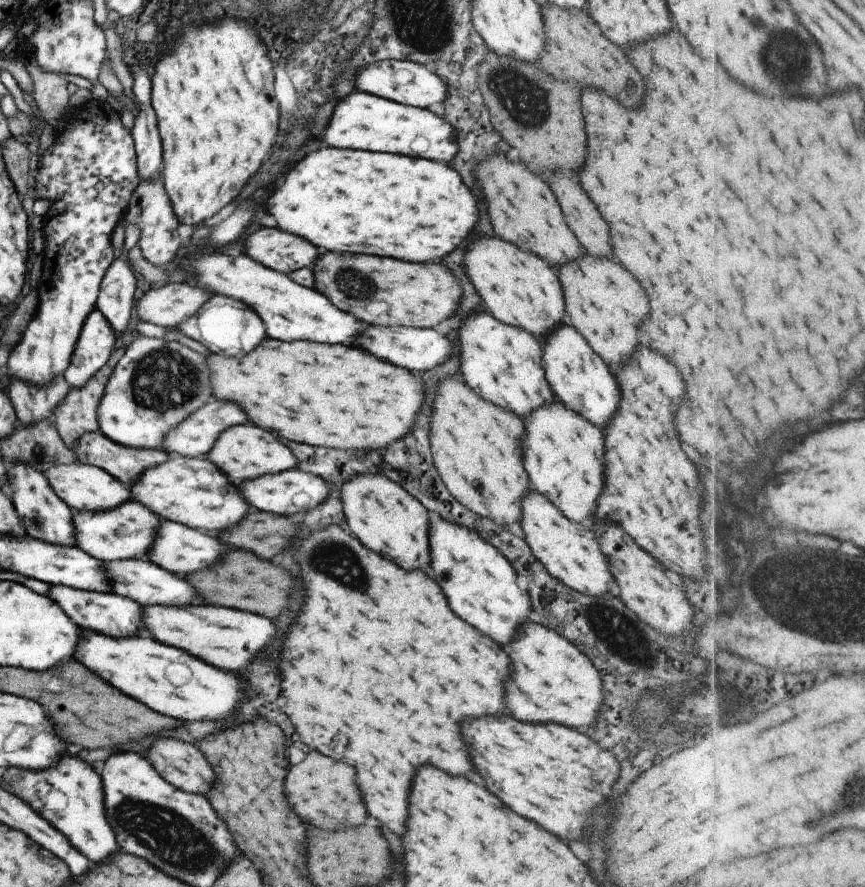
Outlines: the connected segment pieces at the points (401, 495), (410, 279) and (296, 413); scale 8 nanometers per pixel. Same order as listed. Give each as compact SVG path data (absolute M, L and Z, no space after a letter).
M366 474L360 478L352 478L342 486L341 501L345 517L345 524L356 534L356 538L372 552L382 554L384 558L390 558L392 562L398 562L398 566L404 566L404 570L424 570L430 576L430 546L429 531L431 520L428 518L426 508L412 498L402 486L388 480L384 474Z
M323 250L312 270L317 292L324 294L339 310L368 325L432 328L450 318L462 298L456 276L444 264L408 264L377 255Z
M266 340L244 358L224 358L212 354L208 358L211 388L218 400L236 402L254 425L266 426L278 438L326 446L338 450L380 450L404 438L416 424L424 404L424 384L403 367L392 366L366 350L312 344L312 342L276 342Z

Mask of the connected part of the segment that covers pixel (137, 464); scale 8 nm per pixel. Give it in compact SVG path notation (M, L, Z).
M100 432L88 433L82 436L82 439L72 450L77 455L80 463L93 465L94 467L108 472L108 474L128 488L132 487L146 470L159 466L169 460L169 454L165 451L160 449L132 449L121 446L120 444L116 445Z

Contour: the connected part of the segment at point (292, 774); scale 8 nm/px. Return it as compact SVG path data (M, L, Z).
M310 752L308 758L298 766L292 766L286 776L284 784L288 802L301 820L316 828L328 828L332 831L342 830L346 826L360 826L366 822L368 810L362 802L362 792L354 776L354 768L342 762L334 762L320 752Z

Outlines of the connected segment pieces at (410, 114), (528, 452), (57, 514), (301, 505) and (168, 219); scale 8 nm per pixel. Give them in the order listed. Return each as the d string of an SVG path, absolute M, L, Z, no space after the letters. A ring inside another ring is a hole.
M358 90L338 100L323 133L323 143L338 149L412 155L446 163L458 152L454 128L444 117L440 118L428 109L402 105Z
M555 398L539 410L532 412L524 421L525 438L521 448L524 454L524 467L528 472L532 490L544 496L553 506L562 512L565 518L576 523L586 524L593 521L598 509L598 498L605 486L604 434L600 428L592 426L581 415L564 407Z
M12 463L7 466L6 484L12 489L13 506L16 508L17 516L25 529L25 534L55 546L75 546L77 533L73 522L74 510L70 509L55 494L44 474L34 471L34 468L25 463Z
M298 468L274 475L262 475L261 478L245 481L238 488L250 508L284 516L296 515L316 509L330 495L329 485L321 477L300 471Z
M161 176L154 181L142 181L134 190L129 208L124 215L126 224L140 228L140 240L137 246L142 250L143 258L156 267L172 266L176 263L176 252L180 248L179 223L174 215L170 200L165 194Z

